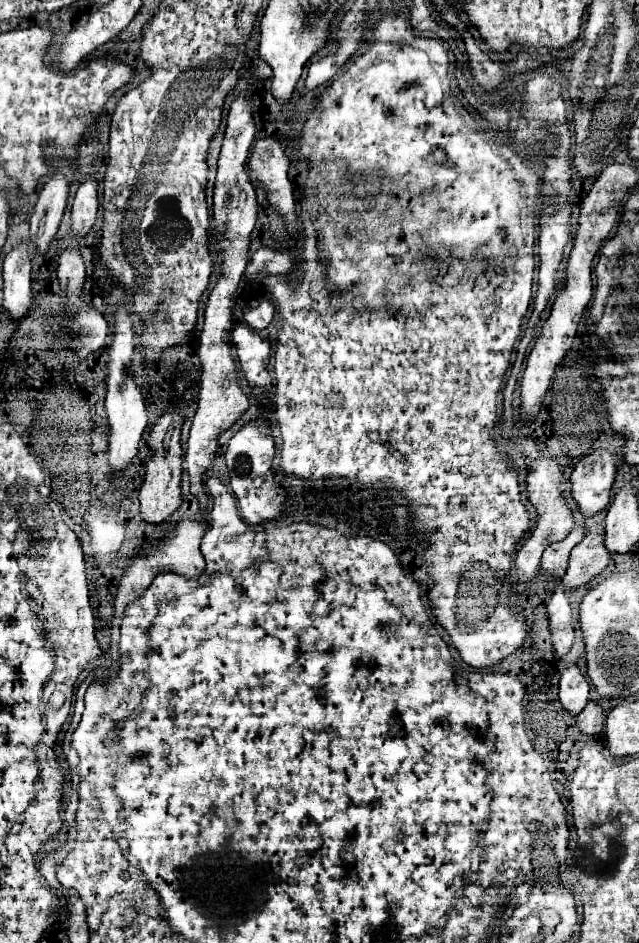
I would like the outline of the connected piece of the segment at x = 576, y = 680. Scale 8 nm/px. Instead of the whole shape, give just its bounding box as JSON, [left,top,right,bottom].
[558,664,590,716]

